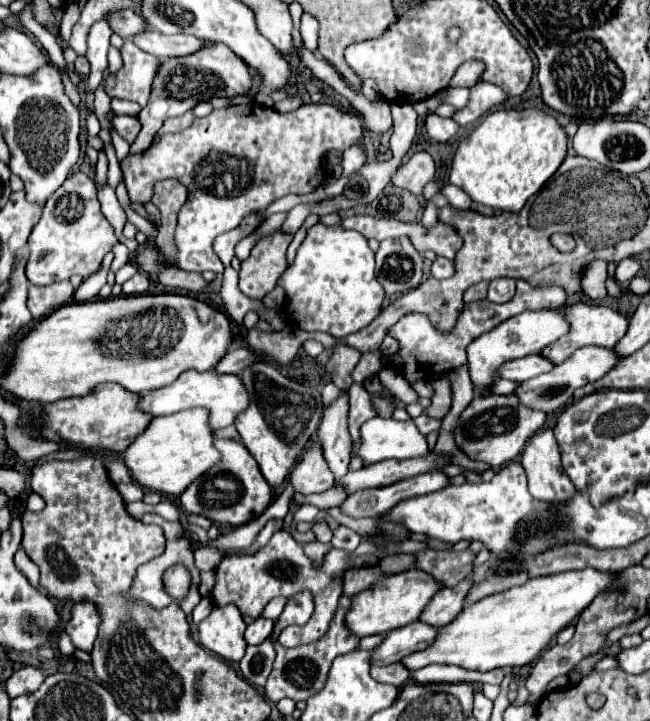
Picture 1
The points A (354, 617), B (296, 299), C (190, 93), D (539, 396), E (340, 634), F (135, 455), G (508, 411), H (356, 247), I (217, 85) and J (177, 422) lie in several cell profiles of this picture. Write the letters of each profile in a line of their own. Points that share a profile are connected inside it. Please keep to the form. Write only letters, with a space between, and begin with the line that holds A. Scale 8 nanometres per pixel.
A
B H
C I
D
E
F J
G

